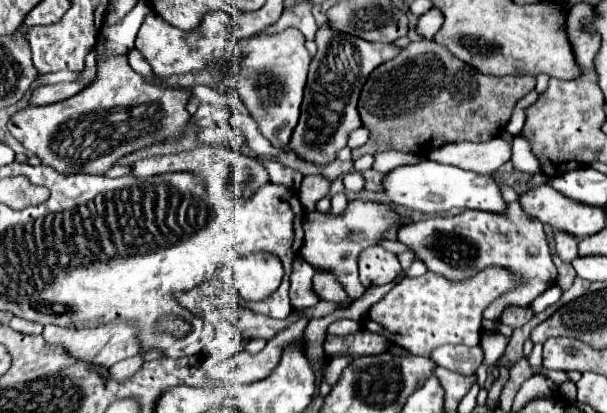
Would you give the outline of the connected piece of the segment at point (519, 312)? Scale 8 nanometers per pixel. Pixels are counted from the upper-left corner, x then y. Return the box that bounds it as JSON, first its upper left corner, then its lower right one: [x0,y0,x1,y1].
[500,305,534,329]

